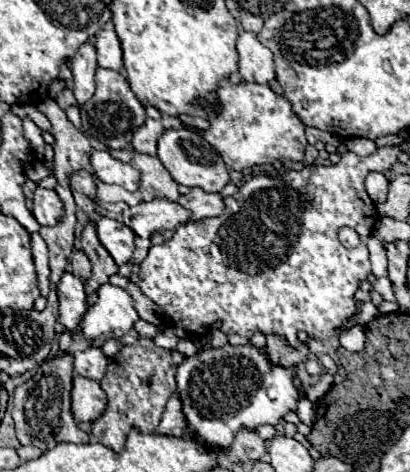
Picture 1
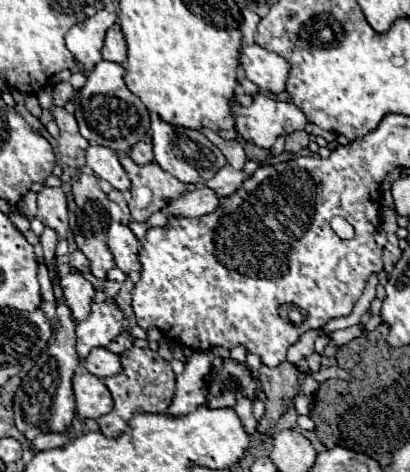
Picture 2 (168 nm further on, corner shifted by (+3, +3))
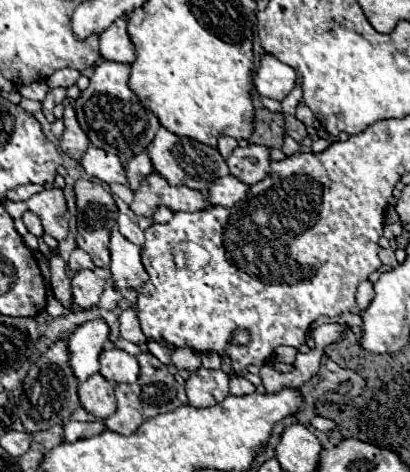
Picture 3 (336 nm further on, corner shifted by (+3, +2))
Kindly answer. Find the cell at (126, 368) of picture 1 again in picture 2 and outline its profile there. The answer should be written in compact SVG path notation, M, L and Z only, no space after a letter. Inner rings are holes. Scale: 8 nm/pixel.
M138 347L128 349L126 353L120 355L120 361L122 361L122 373L104 379L108 391L112 393L112 399L114 399L114 409L108 415L98 419L100 431L106 437L118 437L128 427L128 421L132 419L134 413L166 411L172 403L174 389L176 389L176 377L174 377L170 363L164 361L158 353L150 351L148 347L146 349L138 349Z

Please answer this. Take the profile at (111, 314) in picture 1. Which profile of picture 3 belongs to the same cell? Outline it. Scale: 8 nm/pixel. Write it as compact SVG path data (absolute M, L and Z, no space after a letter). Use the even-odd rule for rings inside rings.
M88 320L86 324L78 326L68 340L68 352L70 352L70 366L74 370L74 376L82 382L88 376L96 374L100 364L98 356L108 344L110 326L102 320Z

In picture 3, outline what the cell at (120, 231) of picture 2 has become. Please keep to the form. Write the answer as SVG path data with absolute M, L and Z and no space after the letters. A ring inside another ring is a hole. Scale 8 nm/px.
M118 228L112 230L110 236L110 272L112 280L120 288L140 288L146 280L148 274L140 262L140 246L128 242Z

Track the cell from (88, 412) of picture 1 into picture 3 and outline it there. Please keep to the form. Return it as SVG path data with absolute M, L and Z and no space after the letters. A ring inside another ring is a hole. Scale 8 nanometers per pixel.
M92 374L88 380L78 384L78 396L82 408L98 420L104 420L116 412L114 384L102 374Z

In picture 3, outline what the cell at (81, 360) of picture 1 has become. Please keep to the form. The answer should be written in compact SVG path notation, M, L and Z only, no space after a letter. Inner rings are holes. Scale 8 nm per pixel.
M112 348L102 350L100 354L100 374L110 382L136 382L138 378L138 362L134 356L124 350Z

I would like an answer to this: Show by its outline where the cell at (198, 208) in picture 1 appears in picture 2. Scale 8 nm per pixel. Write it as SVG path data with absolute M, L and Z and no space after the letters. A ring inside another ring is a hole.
M226 163L226 165L220 169L220 173L216 173L216 177L212 177L212 181L206 183L206 187L216 189L216 193L218 193L220 197L226 197L228 193L234 193L234 191L244 183L244 179L248 179L244 171L238 171L238 169L234 169L232 165Z

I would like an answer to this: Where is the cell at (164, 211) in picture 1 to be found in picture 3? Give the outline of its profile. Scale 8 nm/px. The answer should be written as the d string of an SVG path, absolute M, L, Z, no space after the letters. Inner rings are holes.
M224 176L212 182L208 190L208 202L210 206L234 206L246 196L246 192L248 192L248 186L242 184L238 178Z

